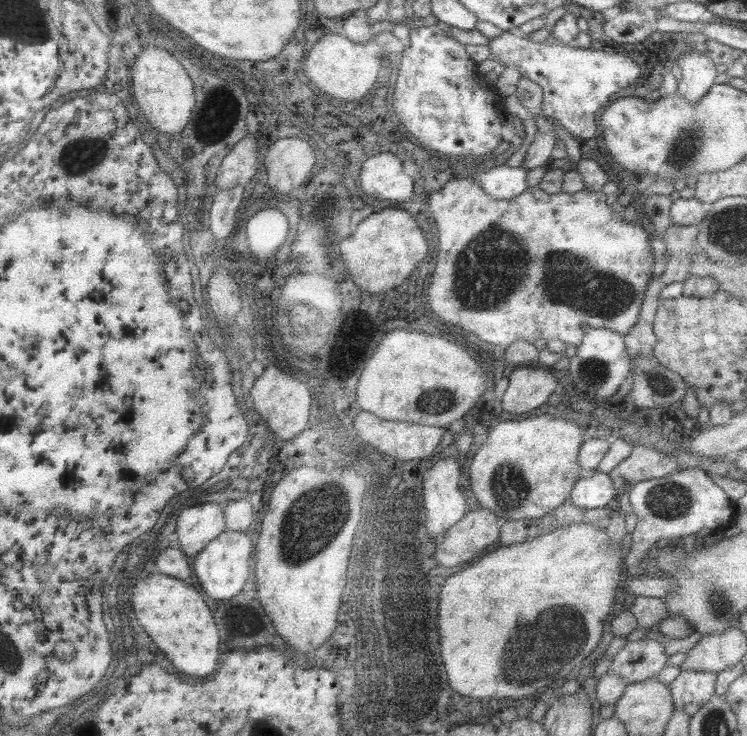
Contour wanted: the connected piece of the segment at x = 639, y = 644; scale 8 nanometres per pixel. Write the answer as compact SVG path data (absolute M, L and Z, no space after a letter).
M641 638L635 642L625 642L625 645L613 655L608 670L615 676L620 676L625 684L631 684L655 677L666 665L667 659L661 643L655 639Z

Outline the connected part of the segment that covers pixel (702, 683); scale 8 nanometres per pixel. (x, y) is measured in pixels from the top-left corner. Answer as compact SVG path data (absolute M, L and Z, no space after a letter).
M679 671L679 674L667 684L672 705L677 711L691 716L714 694L715 672Z

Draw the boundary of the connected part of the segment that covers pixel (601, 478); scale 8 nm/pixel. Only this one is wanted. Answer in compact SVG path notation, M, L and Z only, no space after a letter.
M593 471L575 481L568 501L577 508L591 510L605 507L618 492L608 473Z

